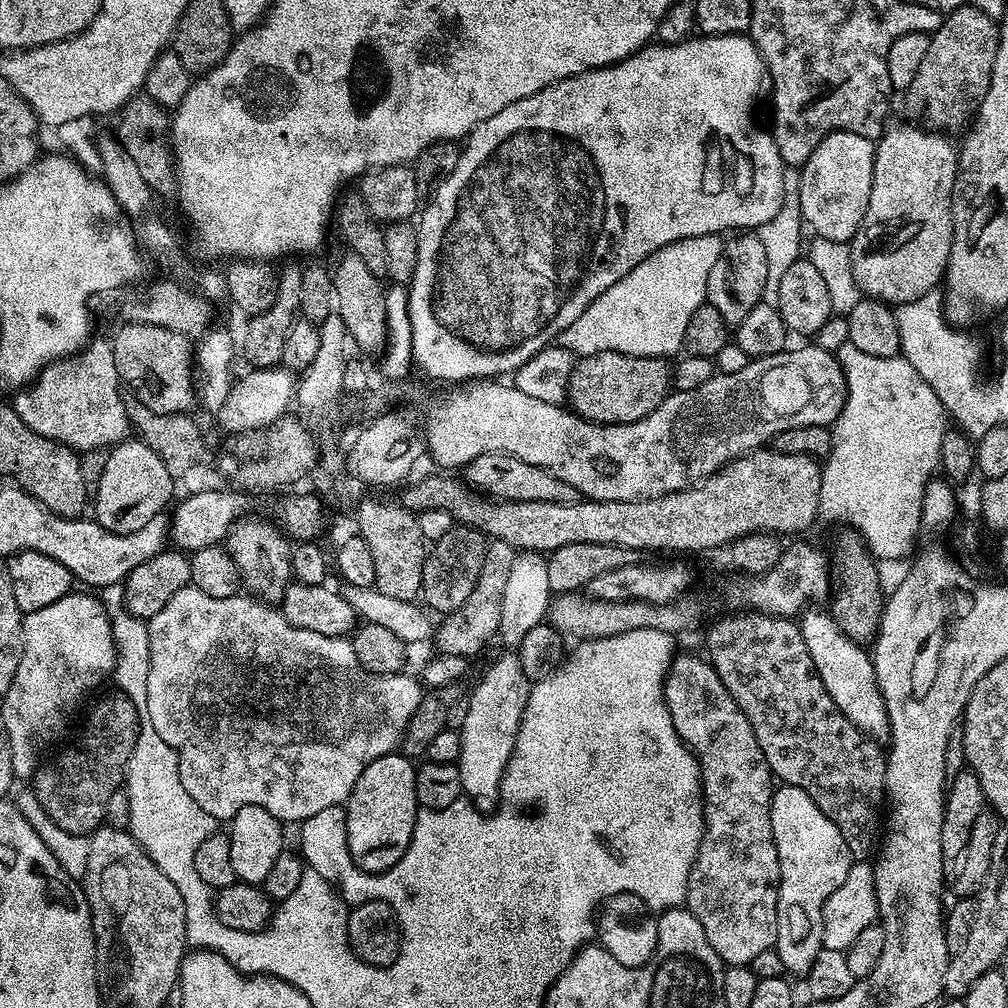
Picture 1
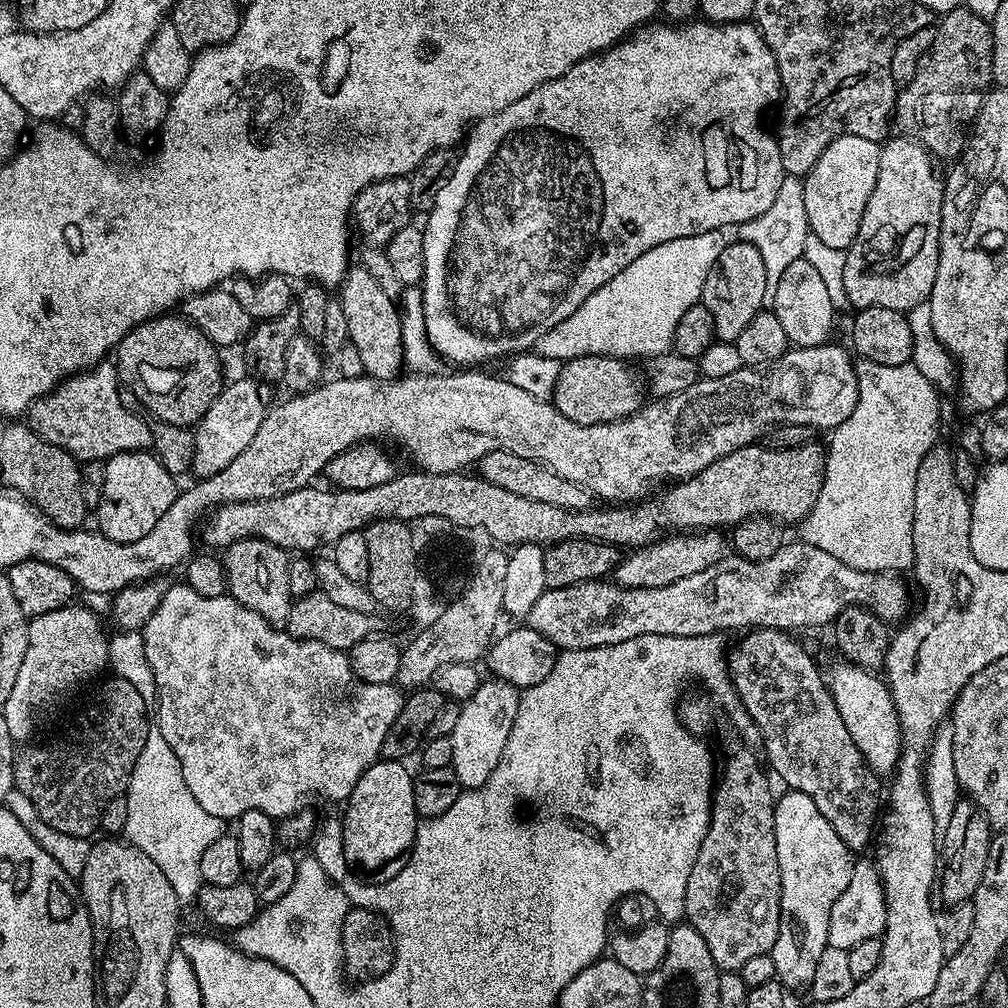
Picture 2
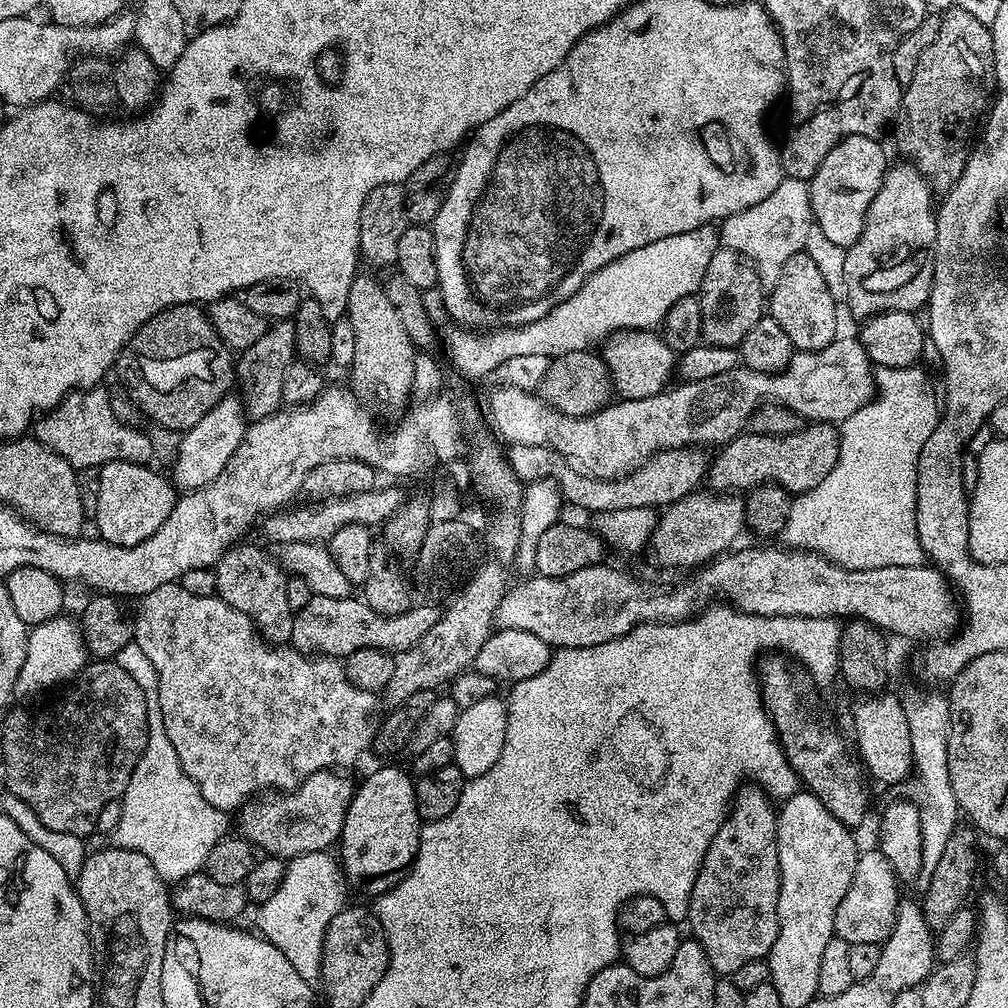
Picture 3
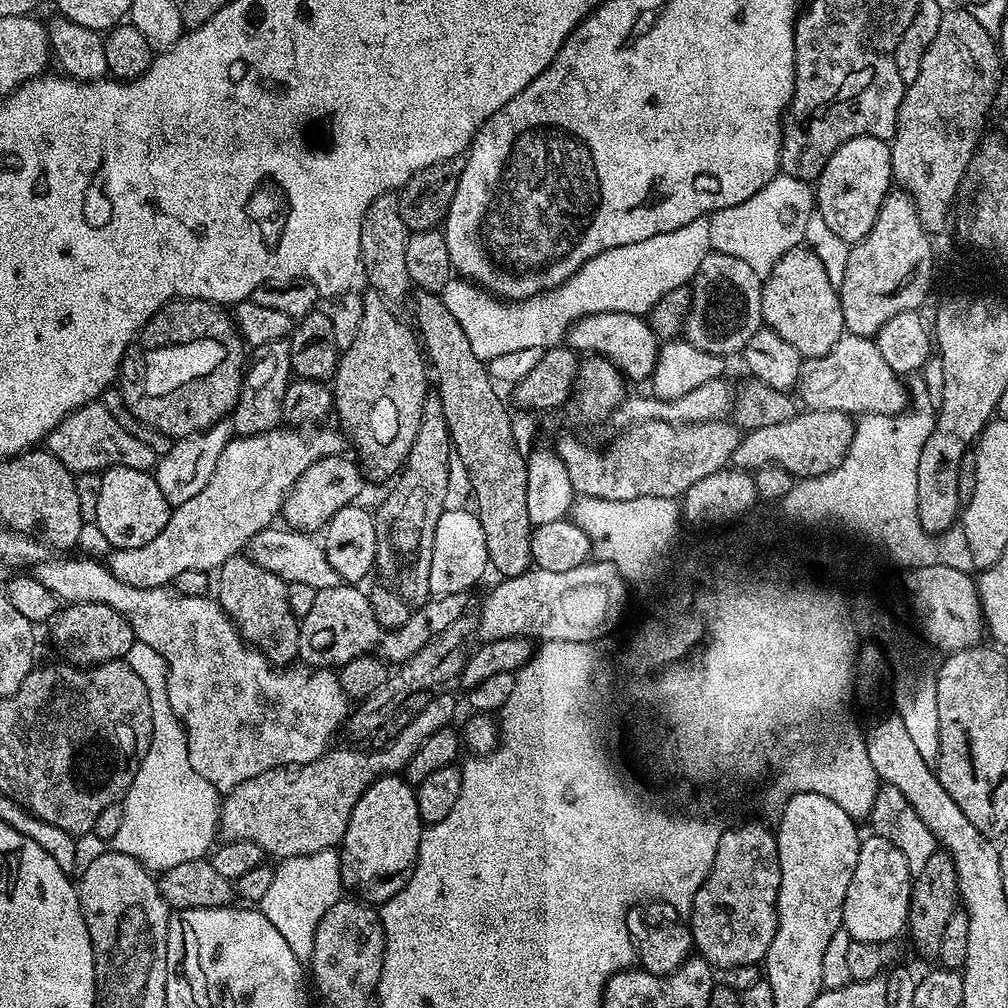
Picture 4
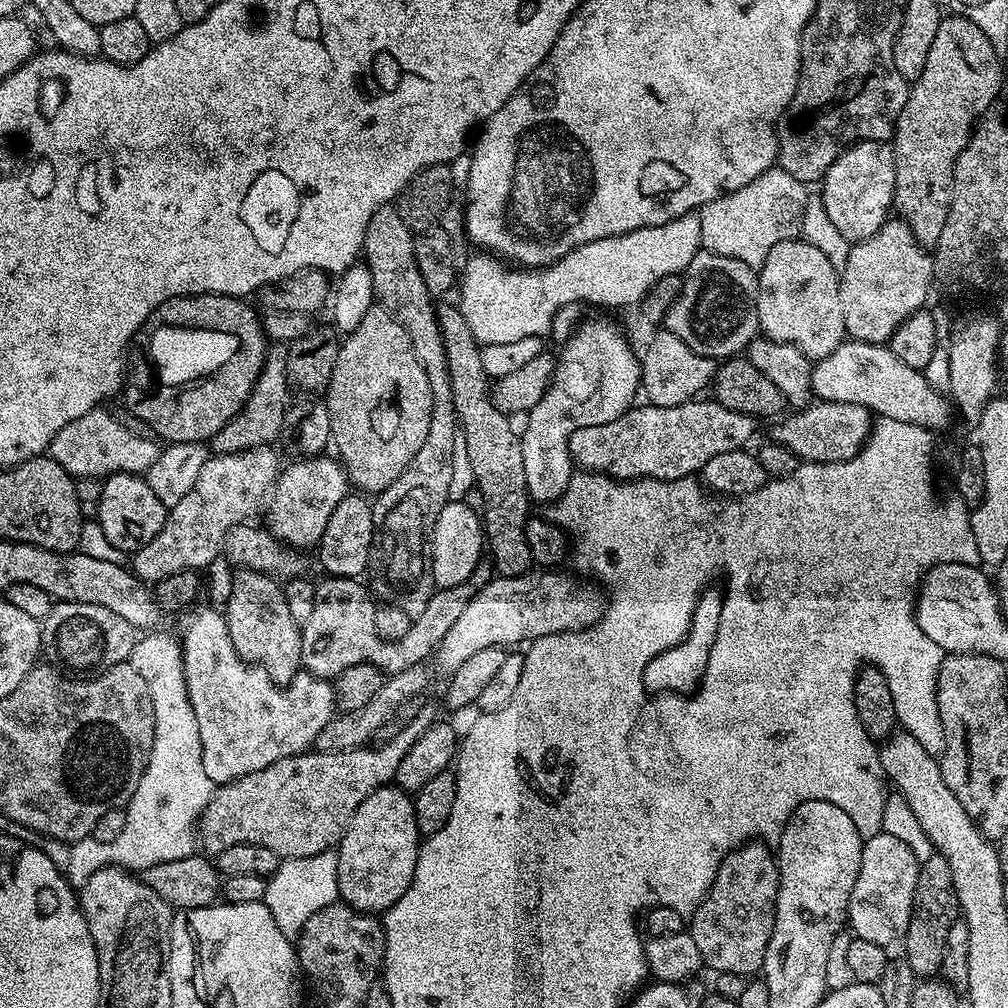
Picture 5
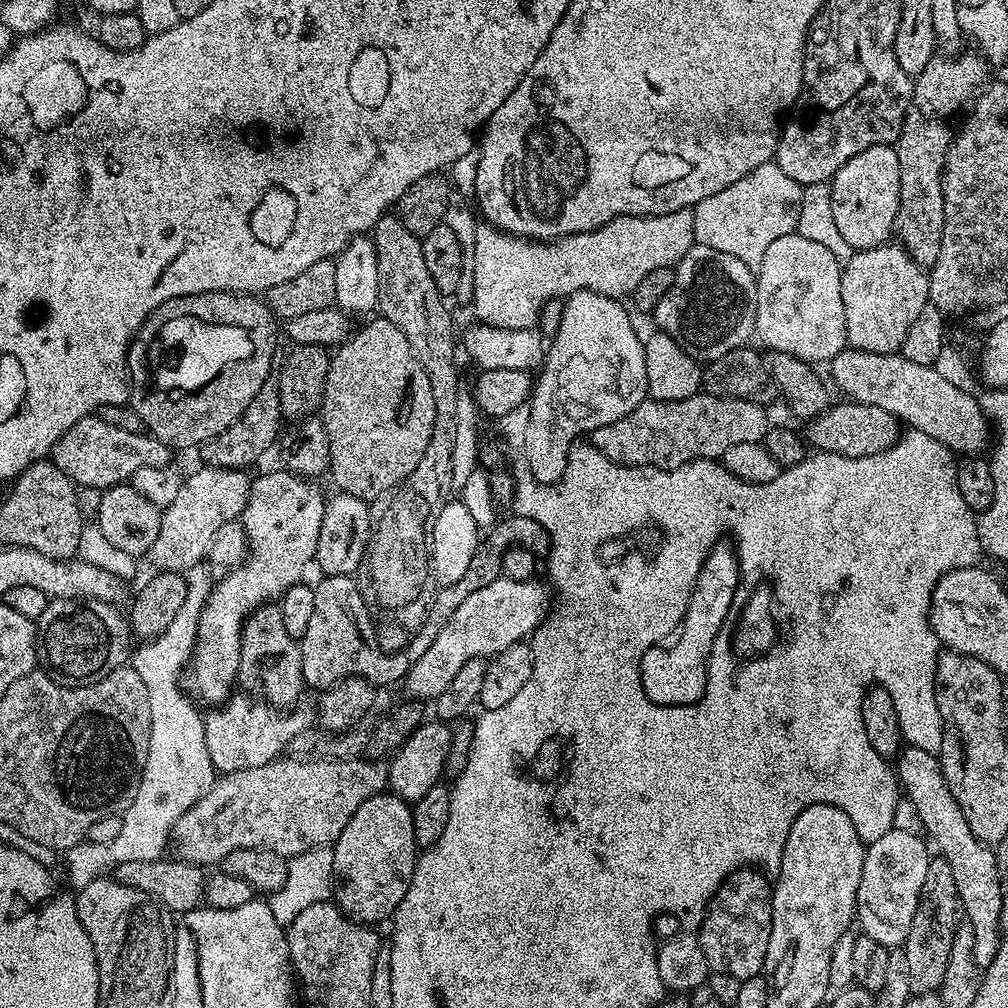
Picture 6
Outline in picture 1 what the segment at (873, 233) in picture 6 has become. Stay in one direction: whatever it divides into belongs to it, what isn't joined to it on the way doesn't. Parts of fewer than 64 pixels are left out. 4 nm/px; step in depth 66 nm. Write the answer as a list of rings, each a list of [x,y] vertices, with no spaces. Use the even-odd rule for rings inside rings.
[[[831,132],[818,142],[818,146],[814,146],[814,154],[806,158],[799,173],[800,215],[803,223],[813,228],[816,236],[843,244],[855,238],[870,202],[875,153],[873,141],[853,132]]]

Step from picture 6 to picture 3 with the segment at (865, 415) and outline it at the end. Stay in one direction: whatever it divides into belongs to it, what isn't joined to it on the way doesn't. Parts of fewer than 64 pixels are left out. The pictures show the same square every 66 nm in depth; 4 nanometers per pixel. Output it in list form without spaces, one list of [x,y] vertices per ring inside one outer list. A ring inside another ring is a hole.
[[[808,422],[805,423],[803,426],[801,426],[801,428],[797,430],[797,432],[787,432],[786,435],[784,436],[763,436],[761,432],[754,432],[748,430],[739,436],[735,436],[735,438],[729,444],[723,445],[723,447],[721,447],[719,451],[717,451],[720,453],[718,453],[716,457],[714,455],[711,457],[710,467],[706,473],[706,480],[707,483],[709,482],[712,483],[709,485],[711,485],[711,487],[715,489],[715,491],[721,494],[728,494],[731,493],[733,490],[740,490],[736,488],[744,488],[743,490],[751,490],[759,486],[759,484],[766,484],[769,482],[775,482],[779,484],[780,487],[783,488],[784,491],[789,494],[803,493],[811,490],[812,487],[818,486],[818,484],[822,482],[822,480],[826,478],[828,474],[830,474],[830,470],[833,470],[839,458],[839,444],[840,444],[840,433],[838,431],[837,425],[834,424],[823,424],[821,422]]]

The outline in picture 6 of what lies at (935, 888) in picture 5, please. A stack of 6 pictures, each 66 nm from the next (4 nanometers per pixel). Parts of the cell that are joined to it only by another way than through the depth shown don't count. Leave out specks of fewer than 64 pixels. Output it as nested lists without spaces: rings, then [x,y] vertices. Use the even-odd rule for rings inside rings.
[[[936,854],[929,859],[926,882],[922,882],[918,910],[914,910],[914,922],[910,922],[910,934],[903,942],[906,963],[910,969],[910,990],[921,996],[927,992],[939,993],[942,977],[946,975],[946,961],[950,956],[950,942],[962,923],[962,909],[958,886],[954,886],[954,874],[950,862]]]

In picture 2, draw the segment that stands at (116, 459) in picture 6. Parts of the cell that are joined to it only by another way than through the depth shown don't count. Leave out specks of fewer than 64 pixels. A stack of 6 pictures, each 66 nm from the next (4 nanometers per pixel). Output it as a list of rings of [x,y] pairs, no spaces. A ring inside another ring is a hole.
[[[101,362],[61,380],[55,390],[35,400],[28,407],[26,423],[38,438],[66,450],[78,462],[105,461],[123,452],[151,449],[153,425],[143,415],[135,416],[124,405],[120,392],[115,363]]]

